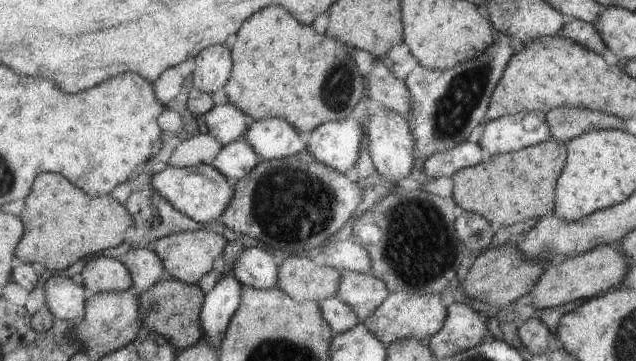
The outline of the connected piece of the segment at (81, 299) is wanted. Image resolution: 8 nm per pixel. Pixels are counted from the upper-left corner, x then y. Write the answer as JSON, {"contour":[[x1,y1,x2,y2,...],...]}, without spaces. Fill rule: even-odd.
{"contour":[[53,276,44,285,46,306,58,320,79,321,85,314,89,290,69,277]]}

